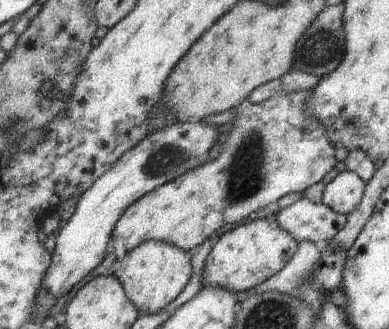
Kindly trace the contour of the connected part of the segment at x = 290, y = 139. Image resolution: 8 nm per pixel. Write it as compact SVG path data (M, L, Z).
M312 90L293 92L269 98L261 104L245 99L231 110L235 113L235 119L229 122L229 144L221 156L214 156L213 161L207 161L195 170L182 174L173 182L156 188L128 206L115 223L111 239L123 238L127 253L147 241L159 241L189 251L202 242L208 242L209 236L215 234L221 226L237 224L259 208L279 200L281 196L289 192L303 192L309 186L321 182L325 174L335 168L337 161L335 148L327 138L326 130L319 121L304 114L311 95Z

